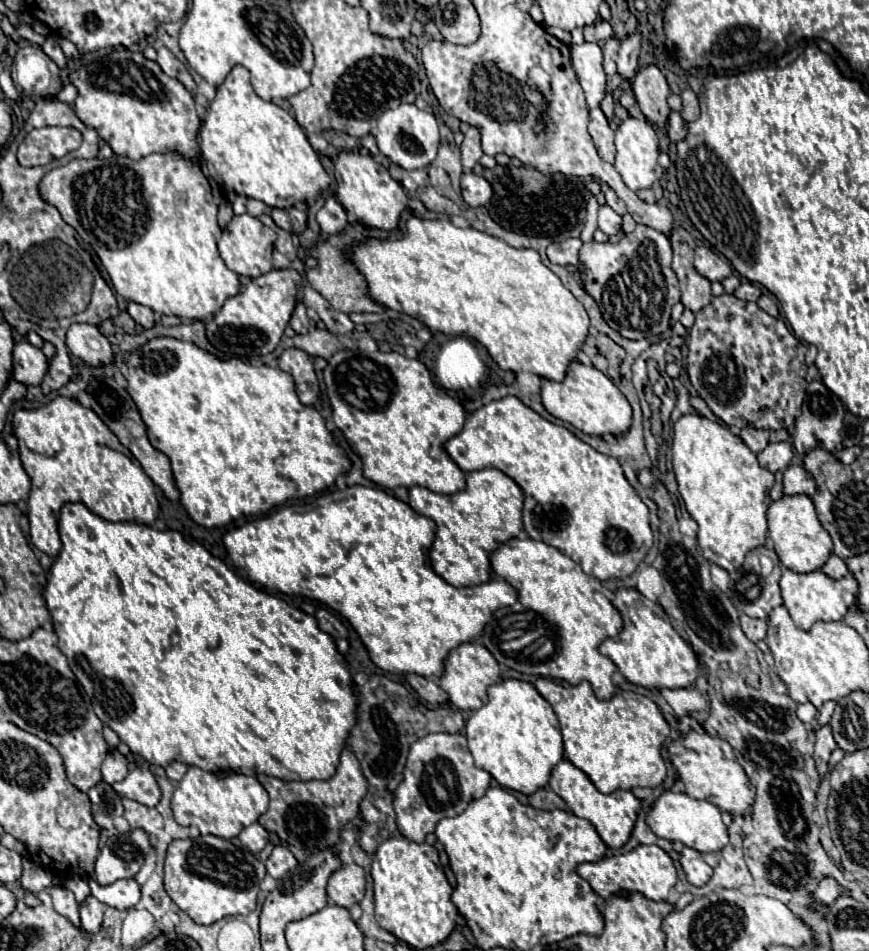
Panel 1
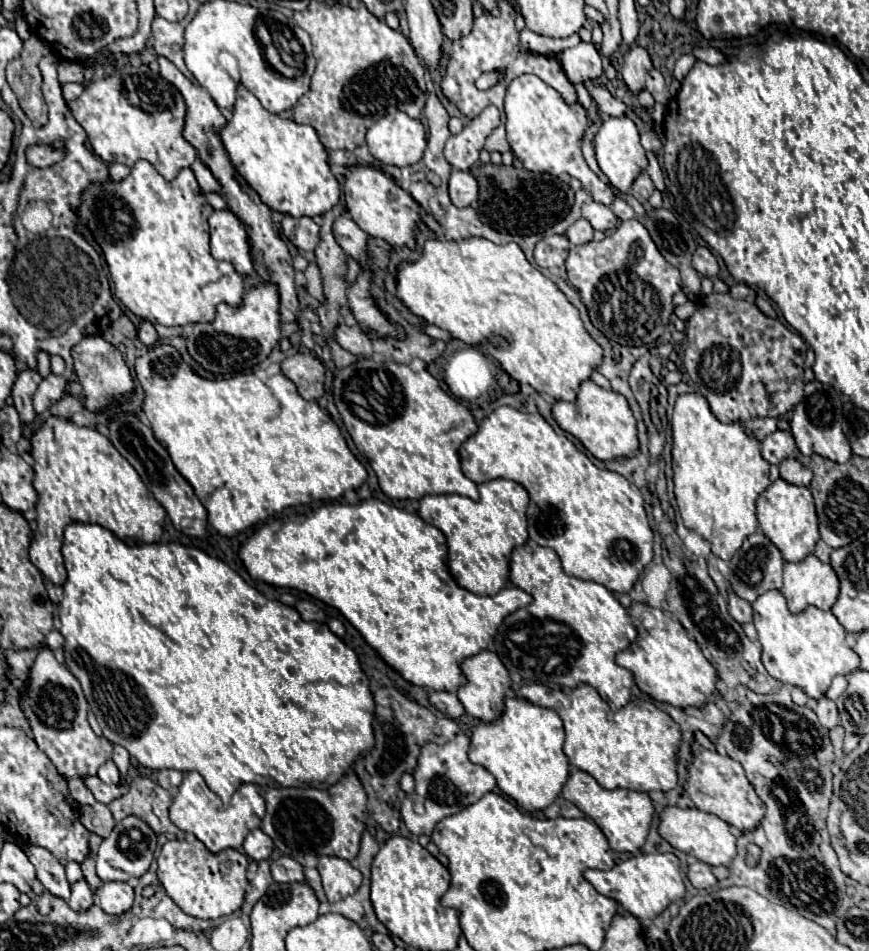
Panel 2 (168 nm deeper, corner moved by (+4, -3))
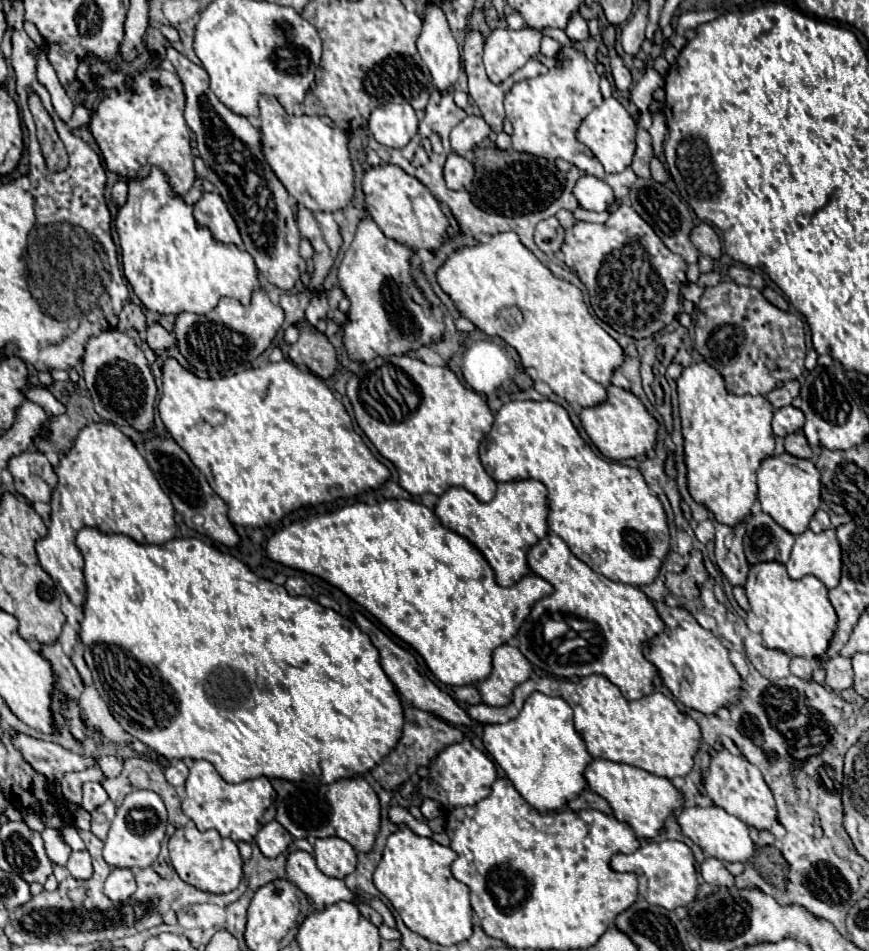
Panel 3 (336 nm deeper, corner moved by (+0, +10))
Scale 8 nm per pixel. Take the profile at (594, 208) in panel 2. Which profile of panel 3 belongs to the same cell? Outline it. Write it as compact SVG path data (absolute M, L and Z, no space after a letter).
M585 175L577 181L575 185L575 197L579 201L579 205L587 211L609 211L609 207L615 203L615 197L613 197L613 189L597 179L597 177L591 177L591 175Z

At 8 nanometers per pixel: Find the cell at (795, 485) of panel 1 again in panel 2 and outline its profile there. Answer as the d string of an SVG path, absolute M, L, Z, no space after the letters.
M785 458L781 464L781 478L787 482L793 482L797 486L809 486L811 482L811 470L807 466L803 466L801 462L797 462L795 458Z

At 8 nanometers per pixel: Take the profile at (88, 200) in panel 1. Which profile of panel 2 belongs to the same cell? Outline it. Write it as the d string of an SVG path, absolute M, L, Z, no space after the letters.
M139 160L131 174L123 182L107 180L93 184L83 194L83 202L77 208L79 220L93 232L95 240L103 248L103 256L109 264L109 272L115 284L115 296L139 318L151 324L185 326L195 322L213 322L215 306L225 302L229 306L241 306L245 284L243 276L231 262L219 262L209 252L209 224L207 218L213 208L207 204L193 170L185 168L173 182L167 182L147 160Z

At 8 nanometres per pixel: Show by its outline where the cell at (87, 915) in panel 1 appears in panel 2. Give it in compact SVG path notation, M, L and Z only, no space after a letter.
M85 878L77 880L71 884L71 896L69 896L69 906L73 910L87 910L93 904L93 892L87 884Z

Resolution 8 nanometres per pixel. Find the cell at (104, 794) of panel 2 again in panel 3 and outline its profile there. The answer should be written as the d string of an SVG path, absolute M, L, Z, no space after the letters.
M19 731L13 735L13 745L23 753L25 761L31 763L49 781L57 781L69 771L85 771L87 767L97 767L97 761L89 755L77 755L57 743L39 741Z

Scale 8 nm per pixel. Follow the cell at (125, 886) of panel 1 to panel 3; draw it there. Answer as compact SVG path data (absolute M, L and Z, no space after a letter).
M113 869L105 881L105 895L111 901L125 901L135 893L135 877L131 869Z

